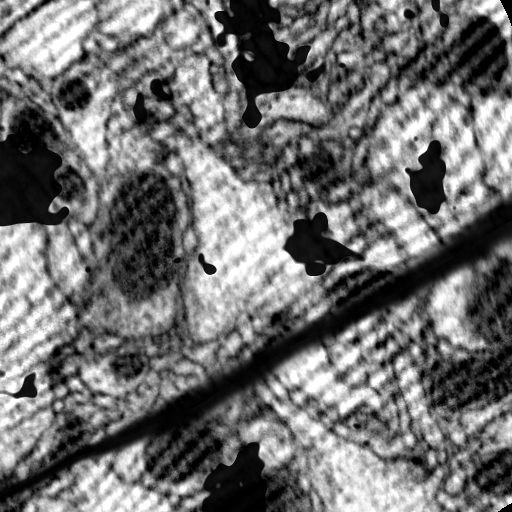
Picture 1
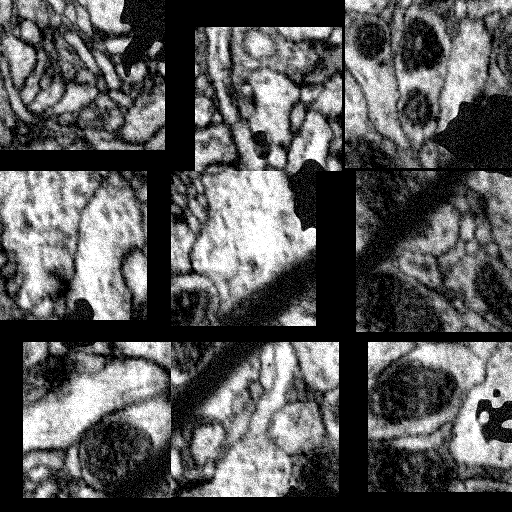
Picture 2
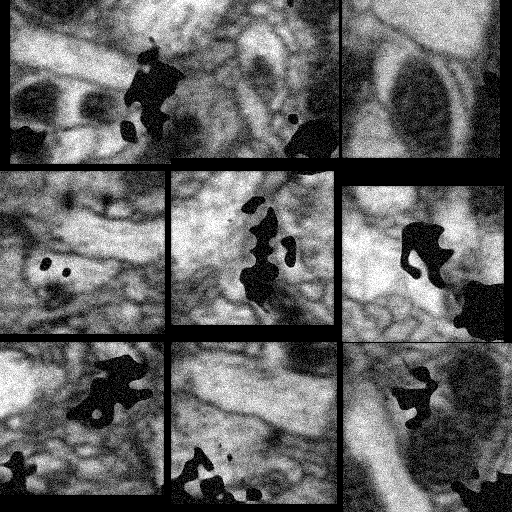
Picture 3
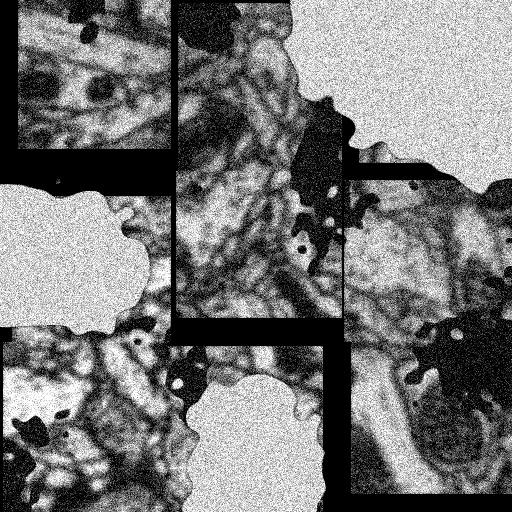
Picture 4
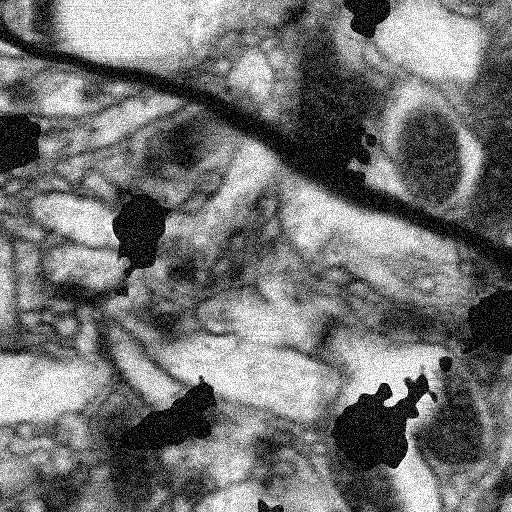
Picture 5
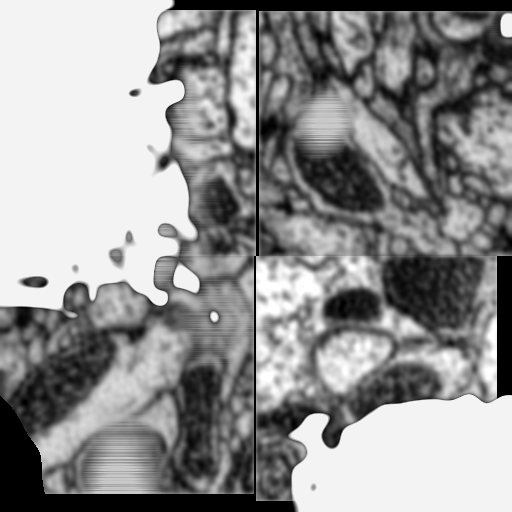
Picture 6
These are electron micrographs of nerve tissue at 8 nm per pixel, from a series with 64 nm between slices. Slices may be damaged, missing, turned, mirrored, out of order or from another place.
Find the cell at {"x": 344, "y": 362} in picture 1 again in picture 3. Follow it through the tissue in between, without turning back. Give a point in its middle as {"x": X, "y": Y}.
{"x": 401, "y": 307}

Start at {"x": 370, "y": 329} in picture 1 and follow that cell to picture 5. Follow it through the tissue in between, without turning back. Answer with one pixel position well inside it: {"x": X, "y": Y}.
{"x": 426, "y": 283}

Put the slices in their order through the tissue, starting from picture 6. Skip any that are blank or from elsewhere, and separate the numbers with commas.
6, 5, 4, 3, 2, 1

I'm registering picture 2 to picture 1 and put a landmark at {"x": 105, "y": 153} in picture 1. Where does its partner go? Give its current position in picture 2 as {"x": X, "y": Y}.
{"x": 368, "y": 105}

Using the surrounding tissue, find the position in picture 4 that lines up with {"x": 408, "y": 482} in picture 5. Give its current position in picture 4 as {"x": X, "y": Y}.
{"x": 411, "y": 478}

